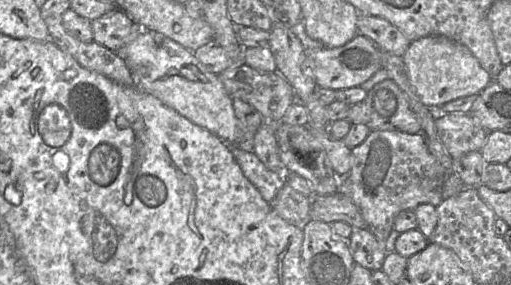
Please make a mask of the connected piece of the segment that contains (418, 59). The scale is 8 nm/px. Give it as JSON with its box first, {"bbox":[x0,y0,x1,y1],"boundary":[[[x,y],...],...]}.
{"bbox":[403,36,492,109],"boundary":[[[427,36],[411,42],[403,55],[403,61],[419,100],[430,109],[478,94],[492,81],[467,46],[445,36]]]}

